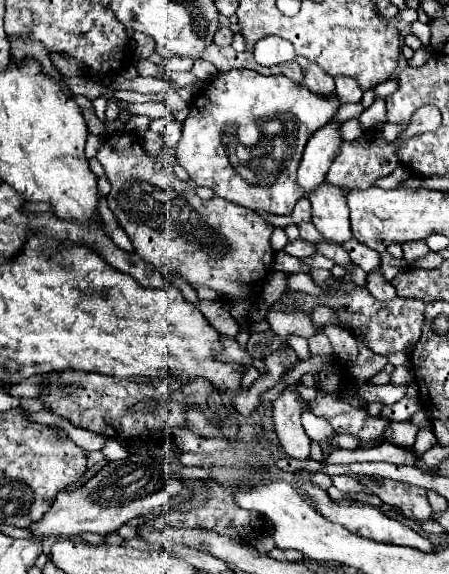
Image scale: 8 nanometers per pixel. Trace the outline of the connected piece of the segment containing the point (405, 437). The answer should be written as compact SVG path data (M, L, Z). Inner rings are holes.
M407 420L407 422L391 422L389 430L391 430L391 442L395 442L397 446L413 446L419 428L411 420Z

